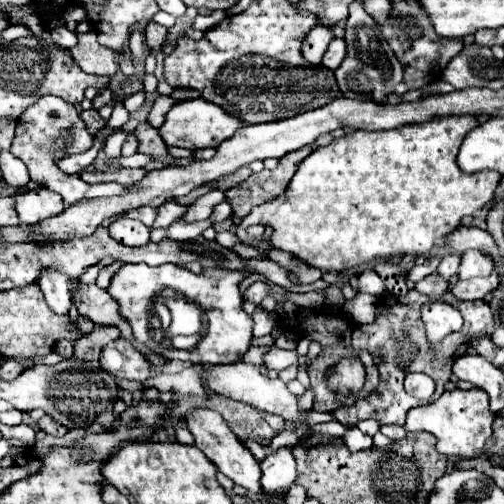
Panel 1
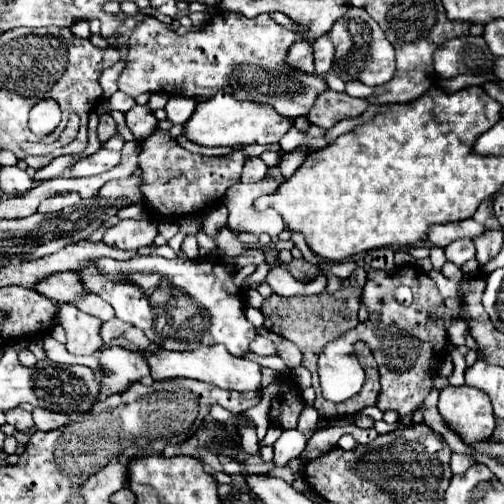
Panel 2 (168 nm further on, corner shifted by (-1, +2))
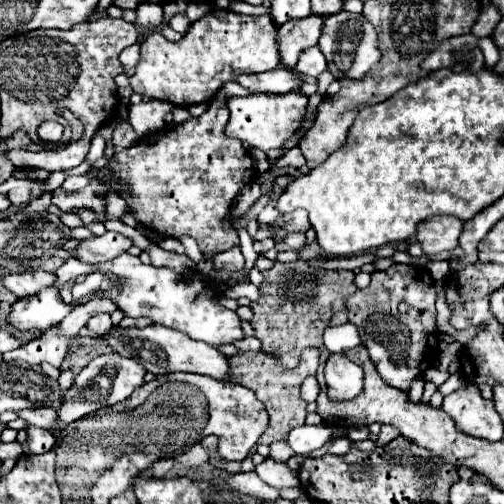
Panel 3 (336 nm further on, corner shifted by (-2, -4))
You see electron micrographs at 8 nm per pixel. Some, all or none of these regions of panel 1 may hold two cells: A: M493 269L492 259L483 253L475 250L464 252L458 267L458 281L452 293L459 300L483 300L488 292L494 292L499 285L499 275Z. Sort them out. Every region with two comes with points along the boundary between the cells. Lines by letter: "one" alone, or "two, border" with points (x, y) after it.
A: two, border (493, 272), (487, 276), (458, 280)

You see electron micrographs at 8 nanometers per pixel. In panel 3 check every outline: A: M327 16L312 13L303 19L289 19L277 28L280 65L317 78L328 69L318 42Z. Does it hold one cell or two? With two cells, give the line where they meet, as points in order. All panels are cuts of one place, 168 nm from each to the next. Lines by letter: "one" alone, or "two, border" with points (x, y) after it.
A: two, border (317, 46), (310, 46), (305, 49), (298, 56), (294, 65), (295, 68)

